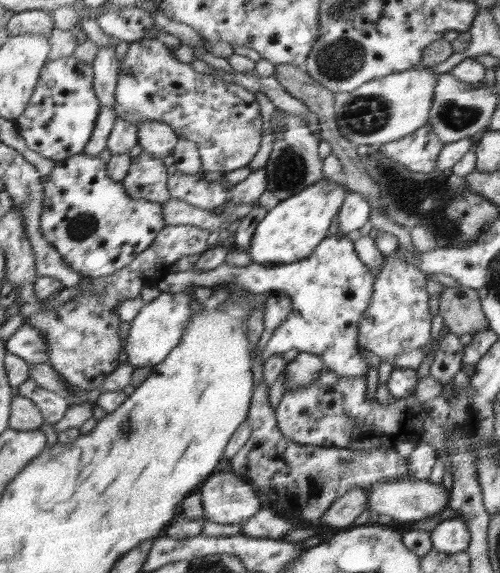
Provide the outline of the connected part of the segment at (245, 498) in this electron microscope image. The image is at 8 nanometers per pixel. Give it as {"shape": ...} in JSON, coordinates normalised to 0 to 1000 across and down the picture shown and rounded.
{"shape":[[[466,824],[430,825],[400,860],[406,904],[438,914],[482,914],[532,881],[510,852]]]}

